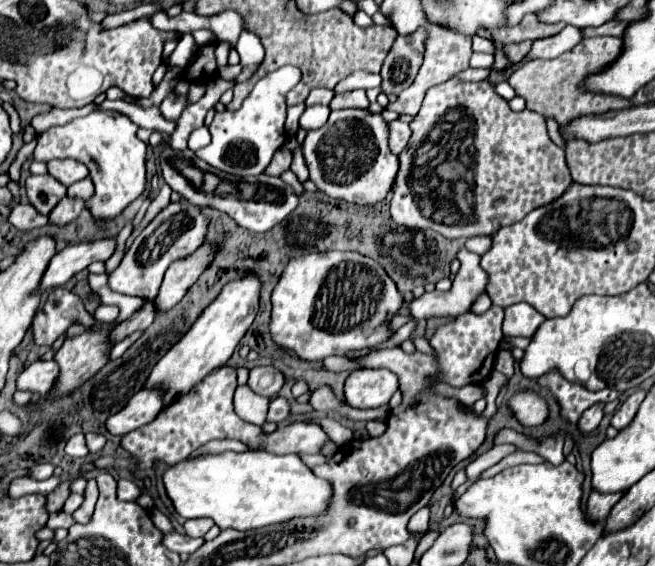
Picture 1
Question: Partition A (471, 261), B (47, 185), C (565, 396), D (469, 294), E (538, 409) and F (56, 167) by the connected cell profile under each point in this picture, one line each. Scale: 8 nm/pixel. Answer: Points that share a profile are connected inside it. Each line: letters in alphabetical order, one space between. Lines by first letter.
A D
B
C
E
F

